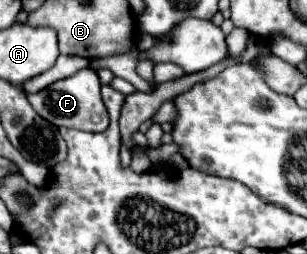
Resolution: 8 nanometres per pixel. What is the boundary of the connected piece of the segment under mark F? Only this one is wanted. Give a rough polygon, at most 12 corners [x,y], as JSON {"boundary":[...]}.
{"boundary":[[92,68],[28,102],[44,120],[104,132],[108,112]]}

